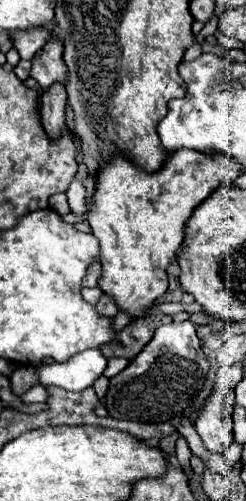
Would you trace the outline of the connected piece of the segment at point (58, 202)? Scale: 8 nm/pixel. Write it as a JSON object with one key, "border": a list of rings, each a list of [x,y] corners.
{"border":[[[53,194],[51,198],[49,198],[49,206],[59,214],[59,216],[65,216],[65,214],[69,214],[71,210],[69,210],[69,204],[67,204],[67,196],[65,194]]]}

